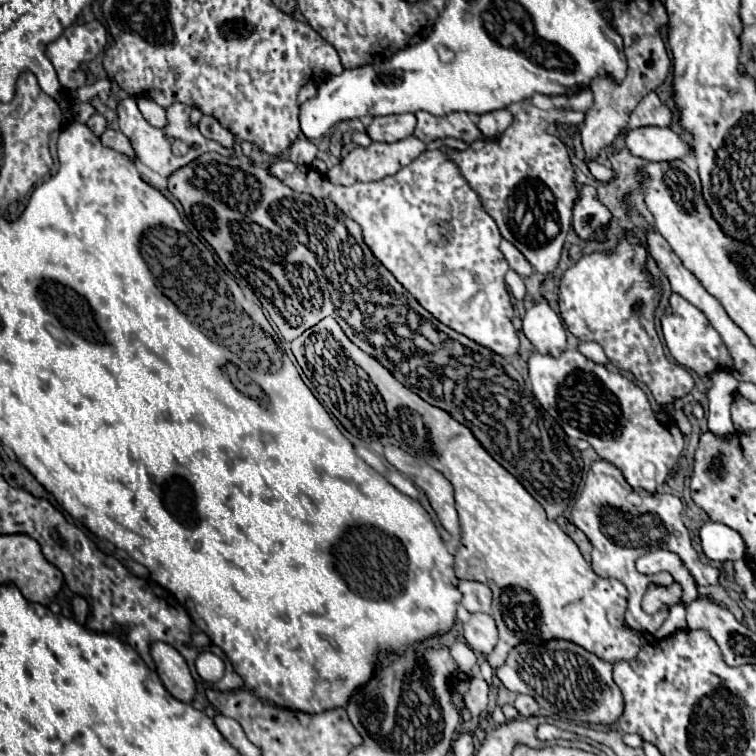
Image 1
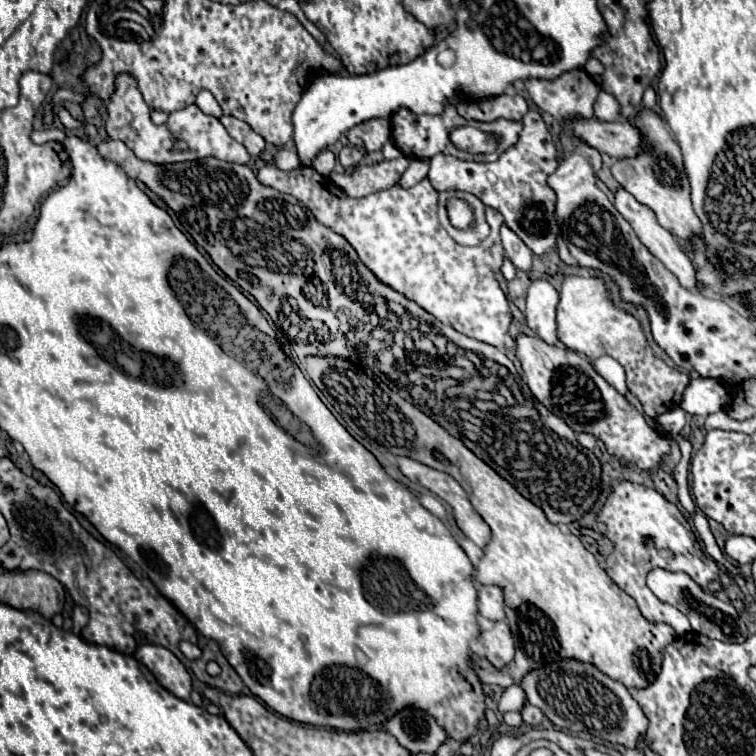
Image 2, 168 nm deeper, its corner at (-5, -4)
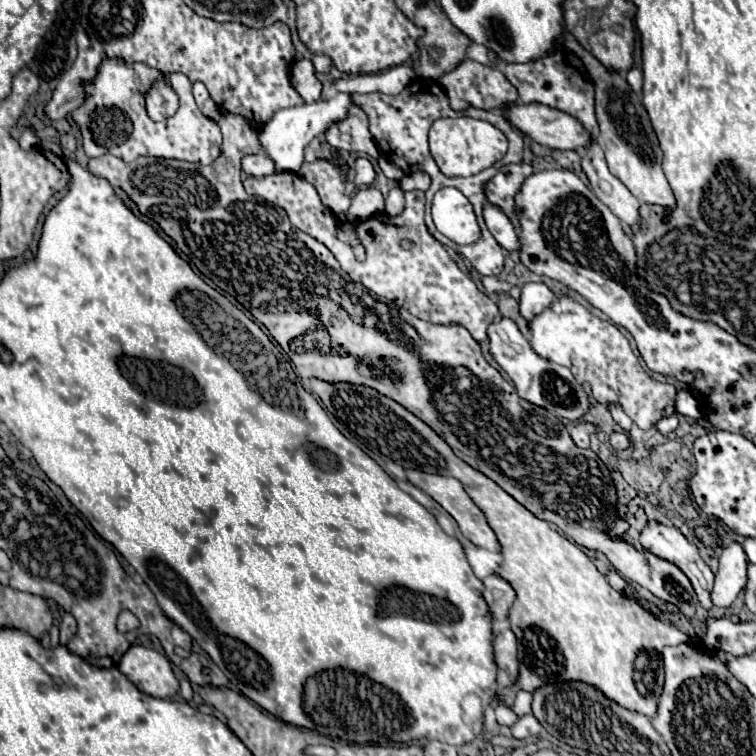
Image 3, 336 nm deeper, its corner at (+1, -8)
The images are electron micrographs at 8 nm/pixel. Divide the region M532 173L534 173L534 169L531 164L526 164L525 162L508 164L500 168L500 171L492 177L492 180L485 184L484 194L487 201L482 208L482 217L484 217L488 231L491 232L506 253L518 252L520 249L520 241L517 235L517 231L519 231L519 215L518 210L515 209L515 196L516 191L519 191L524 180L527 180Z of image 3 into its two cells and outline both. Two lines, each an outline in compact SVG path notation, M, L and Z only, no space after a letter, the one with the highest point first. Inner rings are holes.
M525 162L508 164L500 168L492 180L485 184L485 200L504 211L517 231L519 231L519 215L515 209L516 191L519 191L524 180L527 180L532 173L534 169L531 164Z
M486 201L482 208L482 217L484 217L488 231L491 232L506 253L519 251L520 241L518 240L517 230L504 211Z

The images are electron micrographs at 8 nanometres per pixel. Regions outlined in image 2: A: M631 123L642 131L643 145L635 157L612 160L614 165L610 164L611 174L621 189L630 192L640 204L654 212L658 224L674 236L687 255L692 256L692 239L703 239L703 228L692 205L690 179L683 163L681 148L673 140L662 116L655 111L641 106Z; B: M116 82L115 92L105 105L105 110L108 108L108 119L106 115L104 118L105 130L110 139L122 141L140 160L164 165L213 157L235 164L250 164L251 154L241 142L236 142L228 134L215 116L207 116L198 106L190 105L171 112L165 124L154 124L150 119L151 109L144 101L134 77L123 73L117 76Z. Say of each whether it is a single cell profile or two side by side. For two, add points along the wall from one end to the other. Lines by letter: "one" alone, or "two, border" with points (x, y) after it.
A: one
B: one

